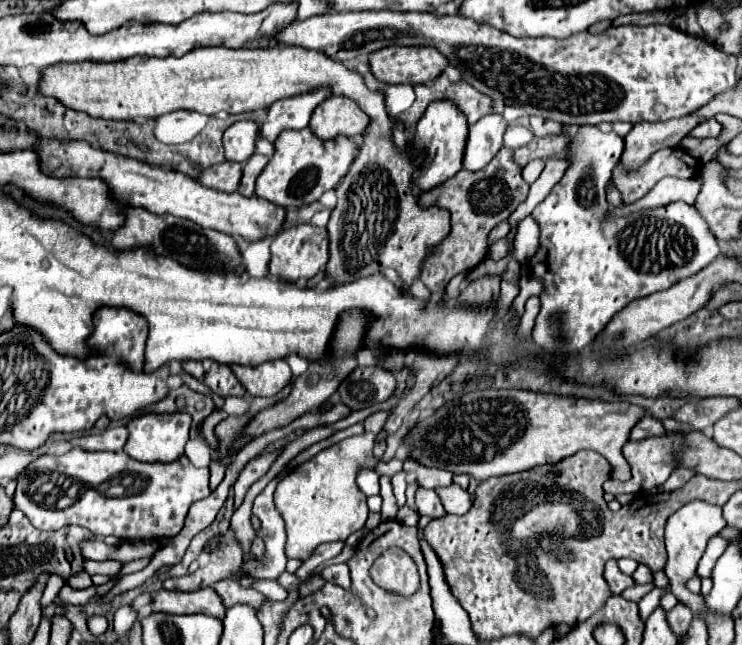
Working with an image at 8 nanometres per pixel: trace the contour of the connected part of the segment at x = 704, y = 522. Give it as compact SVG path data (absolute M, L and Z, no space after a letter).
M691 500L689 504L685 504L683 508L679 508L669 520L667 520L667 526L665 526L665 546L667 546L667 564L665 564L665 574L669 578L669 584L671 584L671 592L675 596L679 596L679 602L687 604L693 612L695 608L699 608L699 604L703 602L703 596L701 594L691 594L687 588L685 588L685 580L693 578L695 576L695 570L697 570L697 562L699 558L703 556L705 552L705 546L707 542L723 528L723 516L721 516L721 508L719 506L711 506L709 502L705 500Z

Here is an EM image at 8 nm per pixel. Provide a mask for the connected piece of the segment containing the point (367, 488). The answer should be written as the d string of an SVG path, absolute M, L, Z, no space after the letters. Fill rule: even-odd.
M361 468L361 470L357 472L357 486L359 486L359 490L361 490L365 496L379 494L379 474Z

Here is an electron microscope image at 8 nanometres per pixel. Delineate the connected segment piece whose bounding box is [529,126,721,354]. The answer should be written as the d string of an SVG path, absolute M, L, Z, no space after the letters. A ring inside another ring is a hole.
M581 126L579 132L575 134L575 138L569 142L567 146L567 170L563 174L563 178L553 186L553 190L549 192L549 196L533 210L533 218L537 220L537 224L541 226L541 244L539 244L539 250L537 254L531 258L531 270L541 276L545 280L545 292L539 296L541 298L541 312L535 320L535 328L533 328L533 342L543 350L543 352L549 352L549 354L565 354L565 352L571 352L571 354L577 354L581 352L583 348L587 348L593 338L597 336L597 332L603 330L603 326L631 300L635 298L641 298L641 296L647 296L647 294L653 294L653 292L659 292L659 290L667 290L671 288L673 284L679 282L679 278L687 278L691 274L697 274L697 268L703 268L703 256L713 256L713 252L721 252L719 246L717 246L717 240L711 236L705 220L701 220L701 216L695 212L693 206L685 204L685 202L673 202L673 204L667 204L667 206L661 206L661 208L653 208L653 210L643 210L643 212L637 212L637 214L631 214L627 218L609 218L607 212L609 212L609 204L605 200L605 186L609 182L609 176L615 168L615 164L619 162L621 158L621 152L623 152L623 138L617 136L615 132L603 132L599 130L597 126ZM541 258L545 258L545 264L547 264L547 270L541 270ZM557 336L561 338L567 338L565 342L559 342L555 340Z

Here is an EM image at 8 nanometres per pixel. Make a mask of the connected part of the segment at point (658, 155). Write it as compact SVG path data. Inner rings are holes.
M676 146L658 150L637 172L623 172L621 168L615 168L613 182L623 194L623 204L633 204L641 196L645 196L663 176L693 178L697 170L699 162Z

